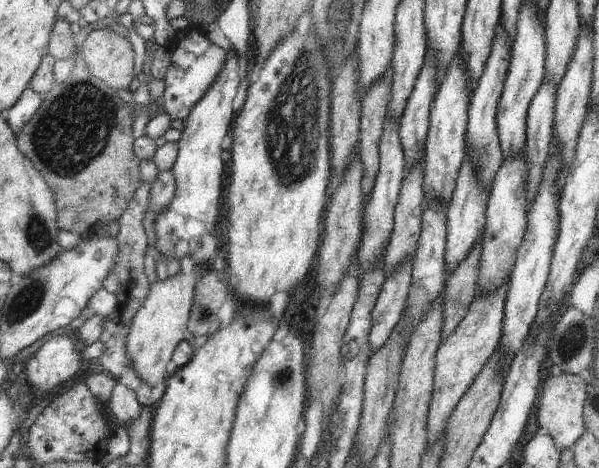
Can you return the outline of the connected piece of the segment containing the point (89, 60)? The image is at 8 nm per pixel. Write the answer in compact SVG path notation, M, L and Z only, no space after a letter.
M104 27L88 33L79 55L90 72L110 88L129 90L136 77L133 71L133 45L121 34Z

